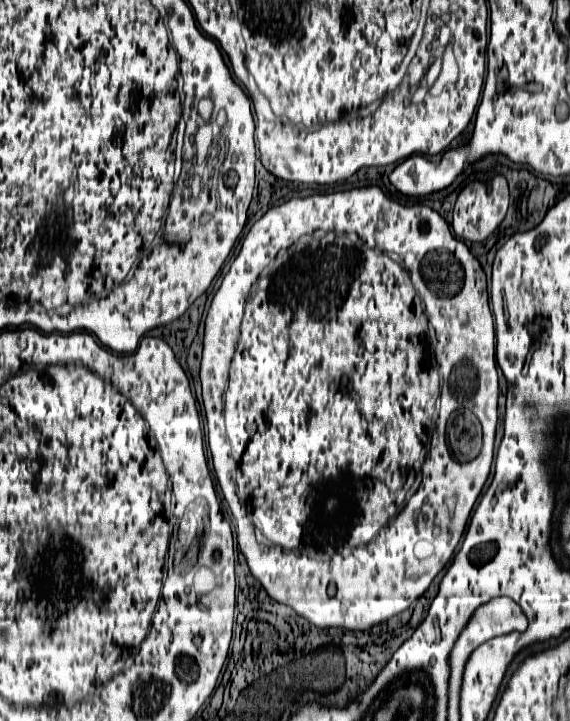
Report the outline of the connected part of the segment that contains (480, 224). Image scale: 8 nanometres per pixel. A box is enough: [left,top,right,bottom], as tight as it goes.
[453,175,509,241]

